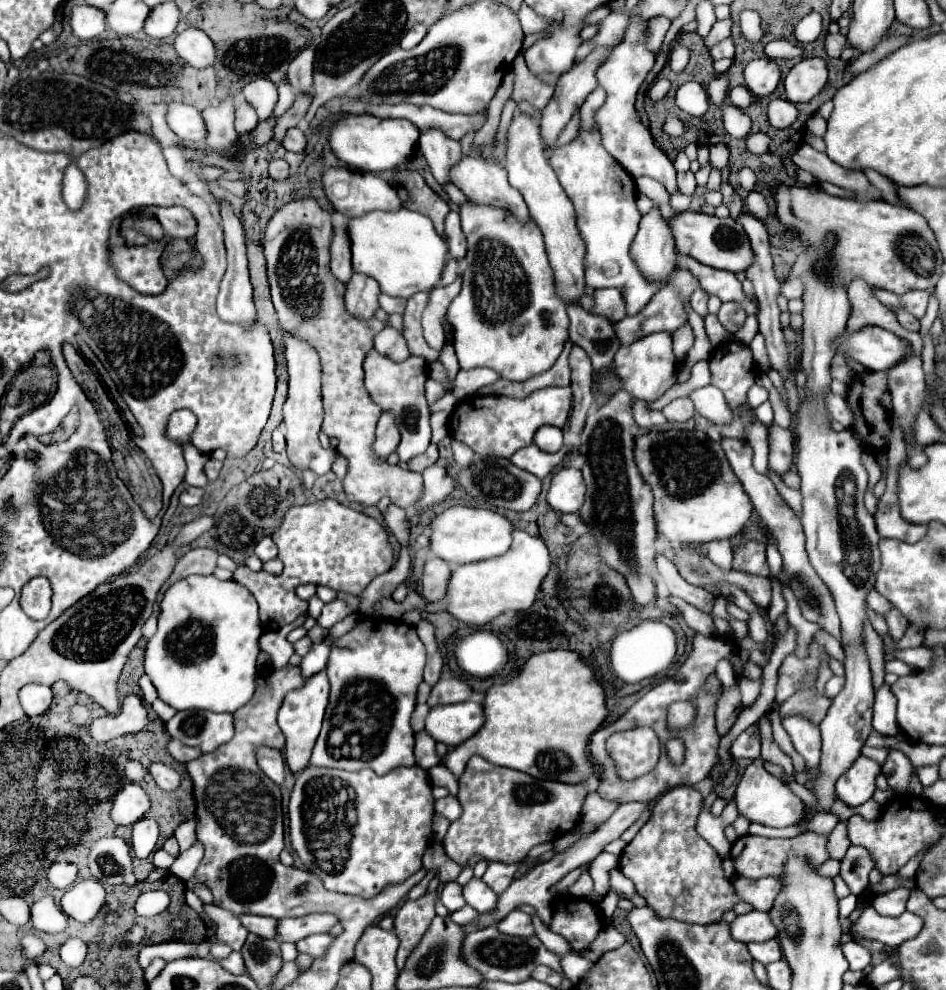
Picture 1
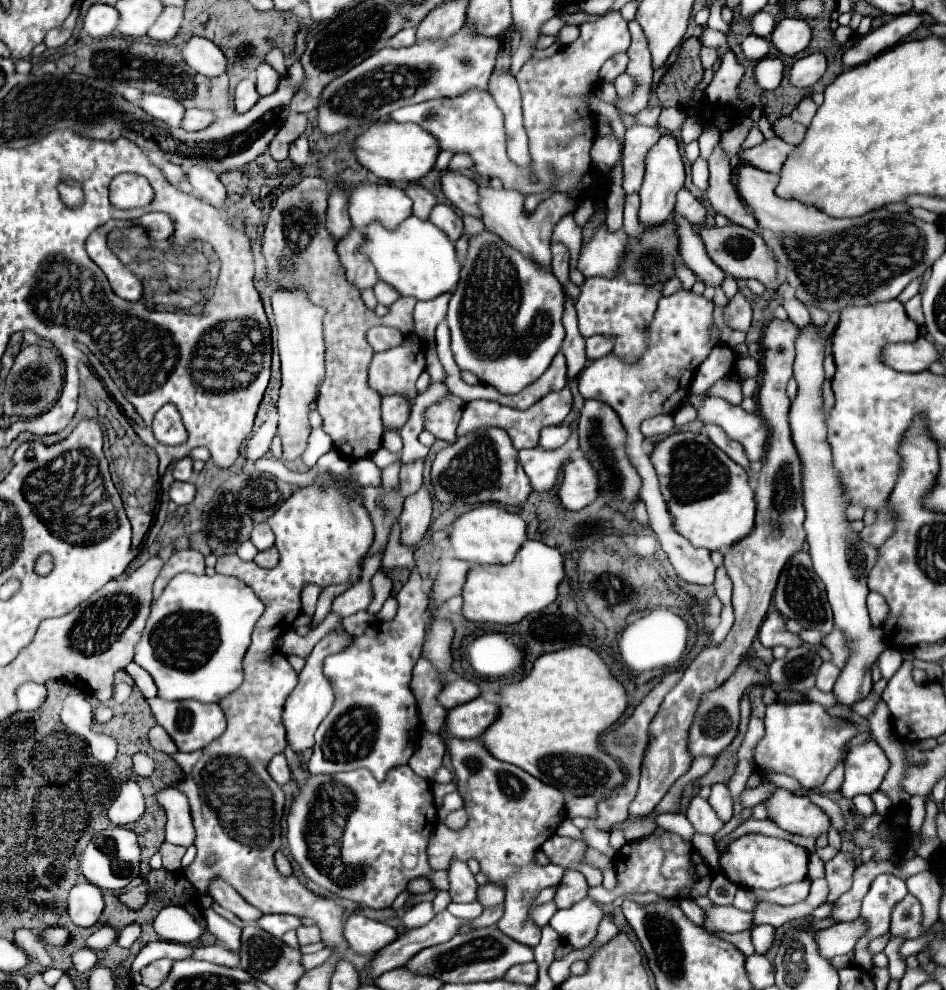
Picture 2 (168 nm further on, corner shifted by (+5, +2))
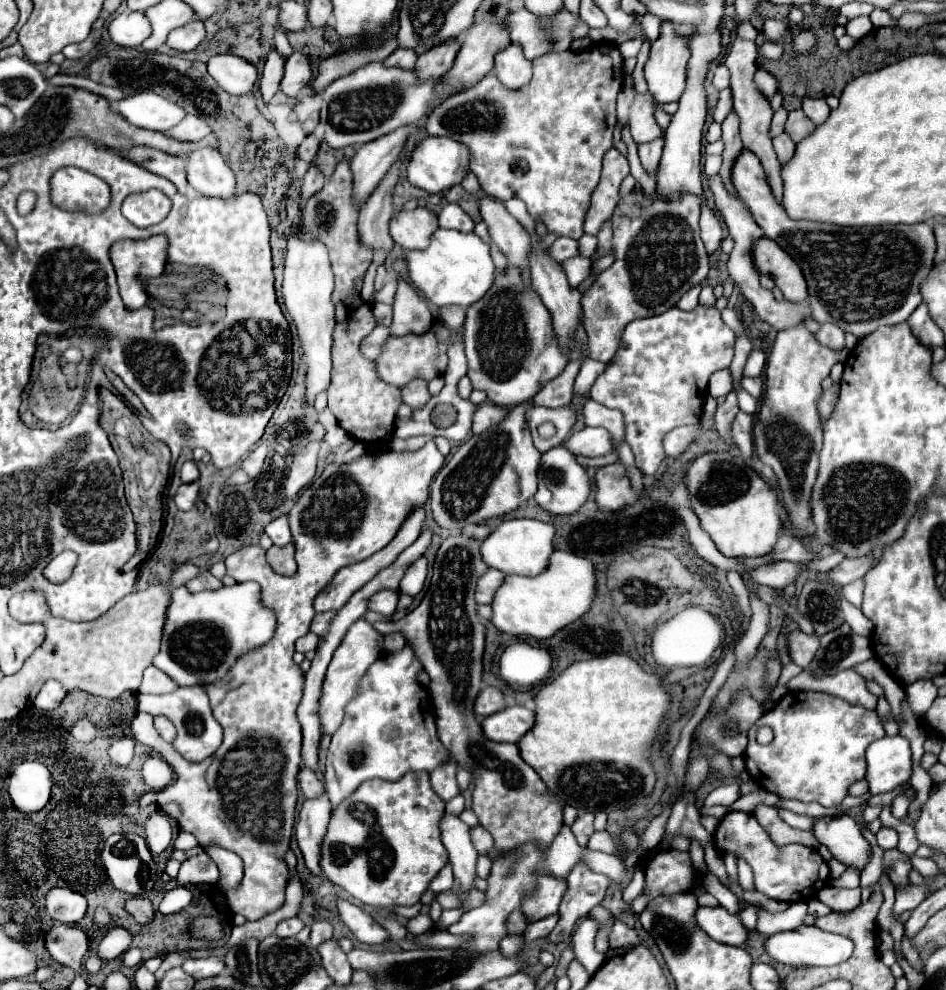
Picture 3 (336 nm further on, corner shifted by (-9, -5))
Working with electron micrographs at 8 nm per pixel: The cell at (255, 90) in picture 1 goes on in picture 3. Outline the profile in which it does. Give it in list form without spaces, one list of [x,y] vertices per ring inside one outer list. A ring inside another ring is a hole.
[[[293,53],[287,61],[285,61],[285,75],[281,79],[281,91],[287,97],[297,97],[297,93],[307,87],[311,79],[311,65],[309,59],[303,53]]]

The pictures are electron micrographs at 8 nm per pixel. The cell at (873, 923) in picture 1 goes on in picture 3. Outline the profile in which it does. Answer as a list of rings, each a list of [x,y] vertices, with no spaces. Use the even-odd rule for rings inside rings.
[[[801,925],[795,931],[783,931],[783,933],[771,935],[765,943],[765,949],[771,955],[771,959],[777,963],[785,963],[785,965],[793,965],[793,967],[815,967],[815,965],[817,967],[833,967],[833,965],[847,961],[853,955],[855,945],[851,943],[851,939],[847,939],[843,935],[821,931],[815,925],[813,927]]]

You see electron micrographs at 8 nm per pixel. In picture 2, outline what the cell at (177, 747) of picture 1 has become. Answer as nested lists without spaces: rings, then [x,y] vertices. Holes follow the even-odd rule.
[[[155,724],[155,726],[149,730],[149,742],[151,742],[151,746],[153,746],[155,750],[161,750],[161,752],[165,752],[165,754],[177,752],[177,746],[173,744],[173,740],[169,738],[169,734],[167,734],[159,724]]]

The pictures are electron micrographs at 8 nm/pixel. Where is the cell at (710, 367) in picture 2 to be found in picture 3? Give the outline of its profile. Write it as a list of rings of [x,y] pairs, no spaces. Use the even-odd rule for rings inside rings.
[[[721,369],[721,371],[715,371],[709,379],[709,395],[713,399],[721,397],[721,395],[727,395],[729,391],[733,389],[733,377],[731,377],[731,371],[729,369]]]

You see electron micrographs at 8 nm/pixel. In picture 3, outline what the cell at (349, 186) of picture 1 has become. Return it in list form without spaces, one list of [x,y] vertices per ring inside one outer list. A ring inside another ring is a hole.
[[[425,207],[399,211],[391,217],[389,223],[391,239],[403,249],[425,249],[429,243],[429,235],[437,227],[437,215]]]

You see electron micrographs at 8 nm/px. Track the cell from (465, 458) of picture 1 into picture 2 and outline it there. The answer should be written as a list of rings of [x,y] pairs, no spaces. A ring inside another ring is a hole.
[[[447,394],[445,398],[441,398],[437,404],[427,406],[425,414],[423,414],[423,426],[427,432],[431,432],[435,438],[445,440],[445,442],[453,442],[455,436],[455,428],[461,420],[463,414],[463,406],[465,402],[455,396],[455,394]]]

